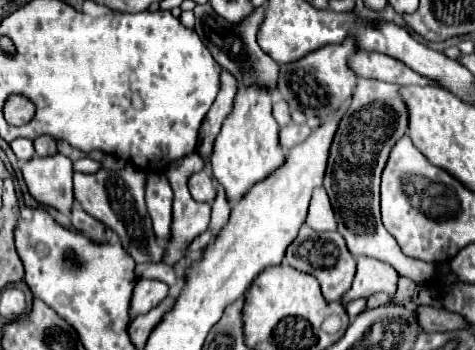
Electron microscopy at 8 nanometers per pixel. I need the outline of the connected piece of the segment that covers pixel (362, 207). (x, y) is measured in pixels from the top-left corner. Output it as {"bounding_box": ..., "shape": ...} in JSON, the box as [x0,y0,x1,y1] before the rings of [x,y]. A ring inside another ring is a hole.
{"bounding_box":[325,80,437,284],"shape":[[[359,80],[355,88],[355,96],[339,124],[339,130],[335,134],[333,146],[331,146],[331,156],[325,172],[325,190],[331,198],[335,218],[337,218],[337,230],[347,242],[347,248],[353,256],[371,256],[377,260],[383,260],[391,264],[401,276],[411,278],[417,284],[429,284],[437,278],[437,264],[425,262],[425,260],[411,260],[409,256],[403,256],[399,244],[395,238],[385,230],[381,222],[381,212],[379,212],[379,178],[381,170],[389,158],[389,152],[403,134],[407,132],[407,108],[399,96],[399,86],[395,84],[385,84],[379,80]]]}

